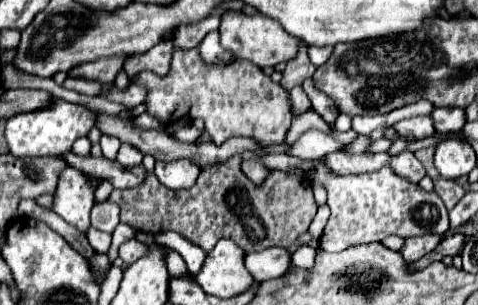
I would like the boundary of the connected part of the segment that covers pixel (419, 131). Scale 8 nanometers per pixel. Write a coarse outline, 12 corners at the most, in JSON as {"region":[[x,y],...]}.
{"region":[[410,117],[392,125],[400,135],[434,135],[430,117]]}

